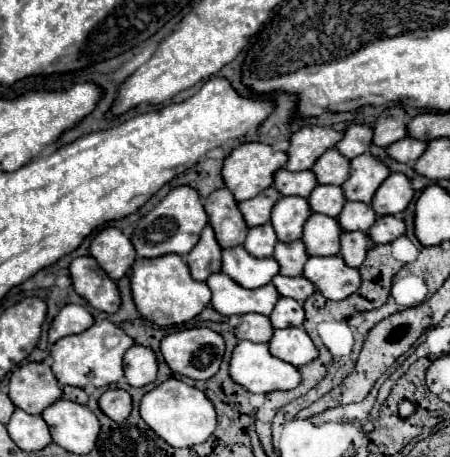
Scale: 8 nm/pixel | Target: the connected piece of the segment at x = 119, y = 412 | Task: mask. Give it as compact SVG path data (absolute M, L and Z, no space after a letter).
M109 388L103 392L103 396L99 398L99 408L111 418L111 420L119 420L123 422L131 410L133 410L133 398L127 390L119 390L119 388Z

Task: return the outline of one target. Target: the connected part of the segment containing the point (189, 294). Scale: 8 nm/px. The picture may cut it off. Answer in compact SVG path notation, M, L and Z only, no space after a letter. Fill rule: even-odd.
M175 254L151 258L151 260L139 258L131 266L131 290L133 290L133 300L137 304L139 314L145 320L165 328L179 326L195 318L211 304L211 290L207 288L207 284L195 280L191 276L191 270L187 268L187 262Z

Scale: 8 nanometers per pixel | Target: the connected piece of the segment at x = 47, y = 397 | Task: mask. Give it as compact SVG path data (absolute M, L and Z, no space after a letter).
M49 362L19 366L9 378L9 398L29 414L41 414L63 398L63 388L55 380Z

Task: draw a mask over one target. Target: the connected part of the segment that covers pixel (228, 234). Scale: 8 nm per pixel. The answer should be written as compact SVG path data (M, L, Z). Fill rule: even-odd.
M229 188L215 190L203 202L203 206L205 206L205 212L209 216L209 224L213 226L221 248L239 246L245 242L249 226L245 224L243 214L239 212L239 204Z

